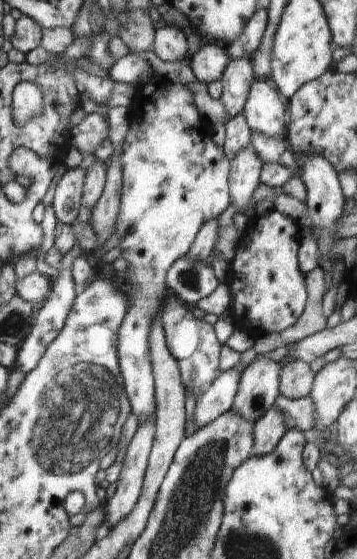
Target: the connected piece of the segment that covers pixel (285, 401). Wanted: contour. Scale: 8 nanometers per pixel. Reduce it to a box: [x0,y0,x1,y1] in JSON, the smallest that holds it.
[274,394,314,432]

